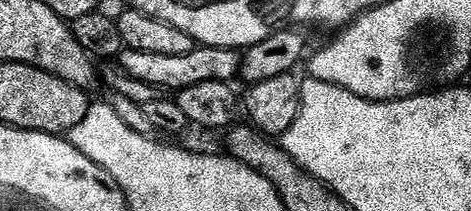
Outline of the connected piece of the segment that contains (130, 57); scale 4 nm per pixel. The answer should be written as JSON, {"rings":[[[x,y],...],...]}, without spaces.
{"rings":[[[197,45],[194,51],[186,51],[186,55],[157,55],[151,51],[124,49],[118,58],[118,68],[130,75],[130,79],[138,79],[138,83],[146,83],[161,91],[179,91],[194,87],[194,83],[235,82],[240,77],[241,56],[239,49],[209,45]]]}

